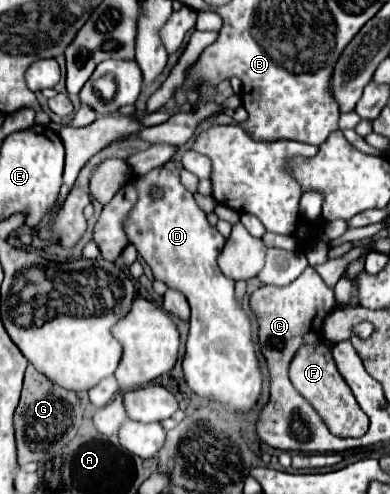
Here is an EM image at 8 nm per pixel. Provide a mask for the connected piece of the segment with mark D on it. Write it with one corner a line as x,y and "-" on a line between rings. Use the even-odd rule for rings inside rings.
169,160
167,164
149,170
143,176
133,176
129,182
135,182
135,190
139,190
139,198
131,214
127,214
127,222
123,230
127,230
129,242
137,248
139,256
149,264
153,278
165,282
169,288
175,288
185,294
191,306
191,328
187,338
187,352
183,358
183,372
189,388
201,398
211,398
219,404
225,404
231,412
249,412
261,394
261,372
255,356
255,346
251,340
251,324
247,314
235,304
235,282
225,278
217,266
217,256
225,244
225,238
209,224
207,214
197,206
193,194
185,190
179,182
181,162
-
151,186
163,186
163,198
153,200
147,192

